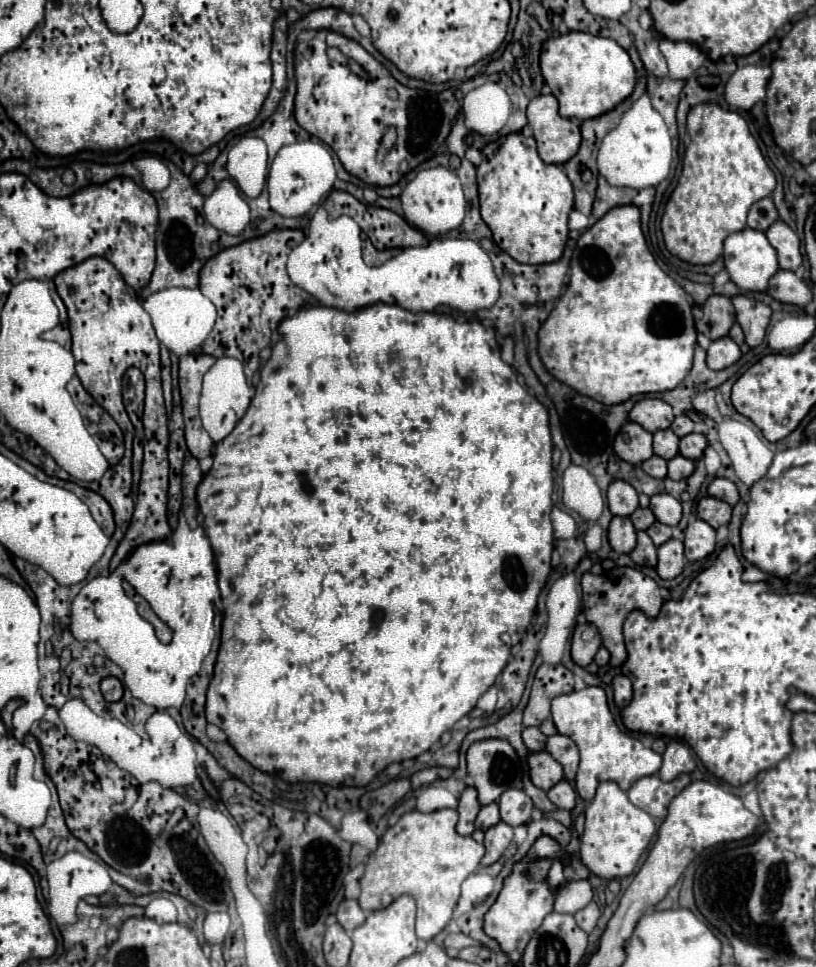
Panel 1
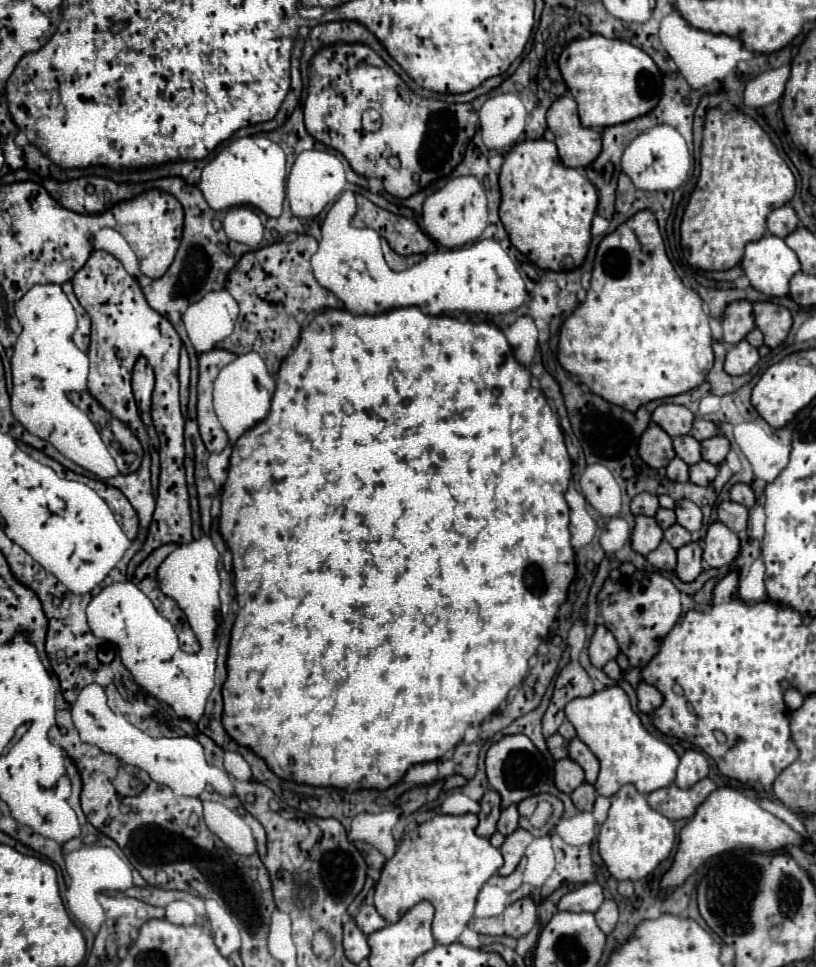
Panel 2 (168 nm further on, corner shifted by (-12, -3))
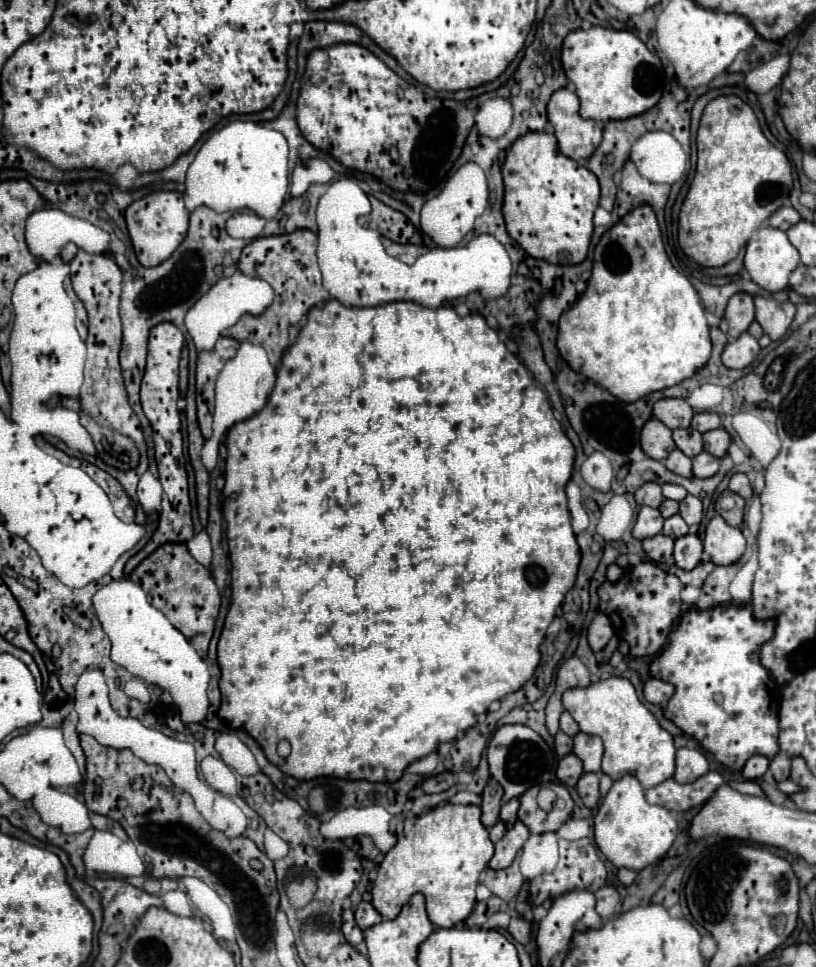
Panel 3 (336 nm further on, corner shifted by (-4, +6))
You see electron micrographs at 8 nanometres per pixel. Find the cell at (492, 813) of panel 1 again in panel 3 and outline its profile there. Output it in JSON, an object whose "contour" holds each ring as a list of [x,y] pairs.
{"contour":[[[513,799],[513,801],[507,801],[503,807],[501,807],[501,813],[499,813],[499,819],[507,825],[507,829],[517,821],[517,809],[519,809],[519,799]]]}

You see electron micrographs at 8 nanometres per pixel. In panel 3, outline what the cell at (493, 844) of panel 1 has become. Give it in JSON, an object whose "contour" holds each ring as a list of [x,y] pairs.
{"contour":[[[517,821],[517,823],[505,833],[505,837],[495,843],[495,855],[493,855],[493,859],[489,861],[489,867],[491,867],[491,869],[505,869],[505,867],[509,867],[509,865],[513,863],[517,851],[519,851],[519,849],[523,847],[523,843],[527,841],[527,837],[529,837],[529,829],[527,829],[521,821]]]}

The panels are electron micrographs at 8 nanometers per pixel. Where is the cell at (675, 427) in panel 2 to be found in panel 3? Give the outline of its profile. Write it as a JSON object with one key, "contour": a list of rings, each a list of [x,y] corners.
{"contour":[[[661,399],[657,405],[653,405],[653,417],[663,421],[669,429],[679,429],[679,427],[689,427],[693,409],[685,399]]]}

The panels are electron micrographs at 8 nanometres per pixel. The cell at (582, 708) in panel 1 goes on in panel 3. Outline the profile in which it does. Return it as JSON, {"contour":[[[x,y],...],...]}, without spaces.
{"contour":[[[609,677],[589,687],[567,689],[563,693],[563,707],[577,721],[585,735],[597,735],[603,739],[605,753],[601,771],[613,781],[631,773],[639,779],[643,789],[655,787],[669,779],[675,771],[675,745],[673,737],[659,727],[651,711],[639,701],[635,687],[623,677]]]}

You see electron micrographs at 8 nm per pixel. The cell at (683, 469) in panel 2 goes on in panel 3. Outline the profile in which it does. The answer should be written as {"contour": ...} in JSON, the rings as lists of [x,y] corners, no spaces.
{"contour":[[[675,449],[673,453],[669,453],[669,457],[665,459],[665,467],[677,475],[683,477],[691,477],[691,459],[687,455],[683,455],[679,449]]]}

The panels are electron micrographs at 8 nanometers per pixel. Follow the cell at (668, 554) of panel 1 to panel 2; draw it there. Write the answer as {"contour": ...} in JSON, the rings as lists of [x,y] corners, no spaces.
{"contour":[[[689,542],[683,548],[677,550],[677,576],[683,582],[693,582],[699,574],[701,574],[701,554],[703,548],[699,546],[699,542]]]}

